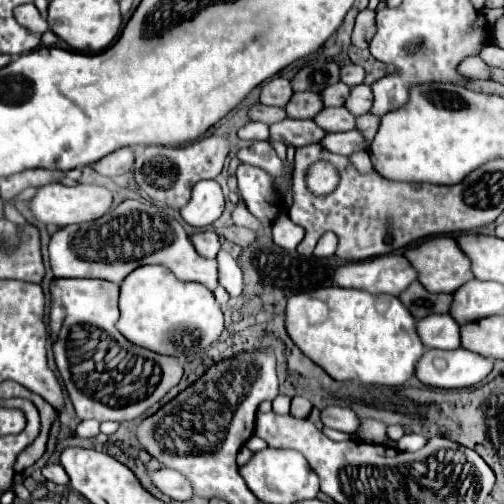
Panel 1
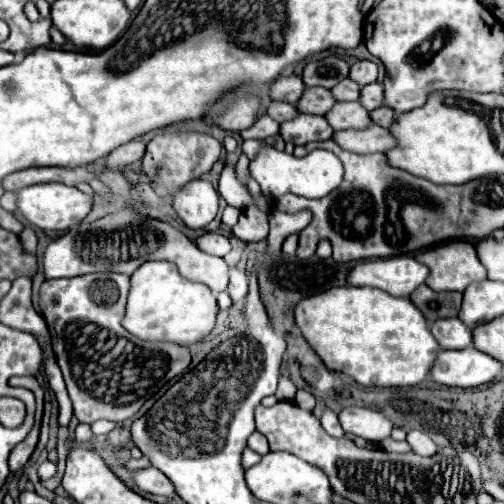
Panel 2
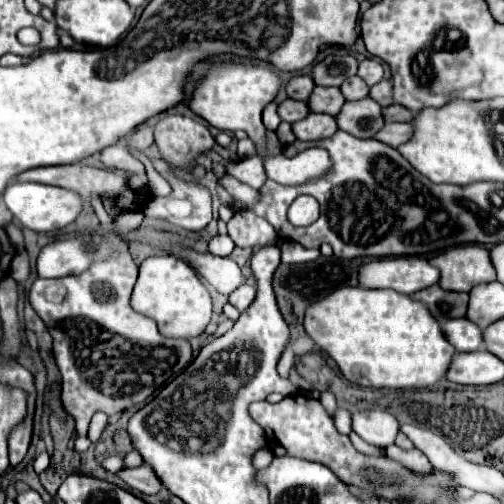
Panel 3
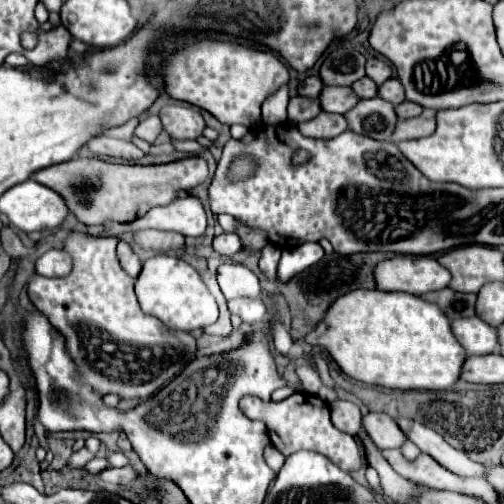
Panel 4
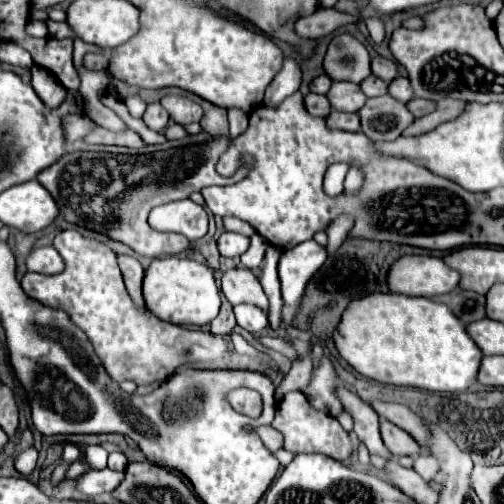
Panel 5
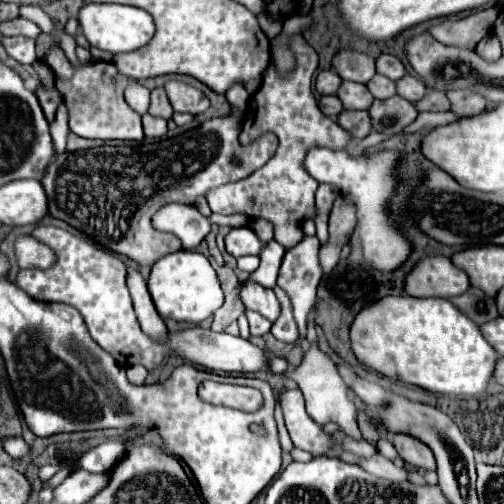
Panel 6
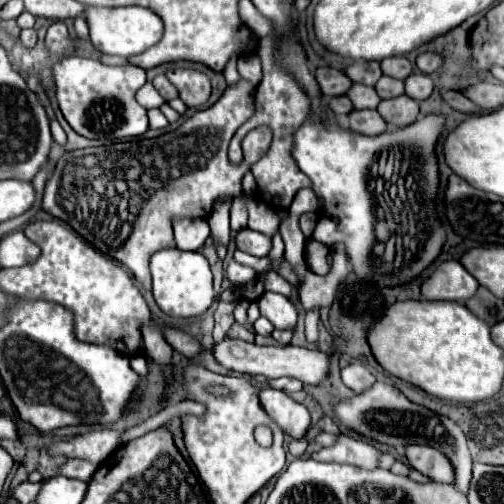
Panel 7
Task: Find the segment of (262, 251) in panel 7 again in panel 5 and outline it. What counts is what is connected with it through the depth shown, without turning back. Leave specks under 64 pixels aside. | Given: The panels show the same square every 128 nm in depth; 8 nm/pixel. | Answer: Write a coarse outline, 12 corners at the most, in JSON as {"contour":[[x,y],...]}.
{"contour":[[236,232],[218,238],[222,256],[242,256],[250,240]]}

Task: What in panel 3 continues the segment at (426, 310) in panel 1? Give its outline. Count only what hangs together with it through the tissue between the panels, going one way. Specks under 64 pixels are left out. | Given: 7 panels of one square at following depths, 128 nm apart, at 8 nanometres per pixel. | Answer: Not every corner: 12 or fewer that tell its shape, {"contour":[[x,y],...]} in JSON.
{"contour":[[438,286],[414,292],[436,320],[466,316],[468,294]]}

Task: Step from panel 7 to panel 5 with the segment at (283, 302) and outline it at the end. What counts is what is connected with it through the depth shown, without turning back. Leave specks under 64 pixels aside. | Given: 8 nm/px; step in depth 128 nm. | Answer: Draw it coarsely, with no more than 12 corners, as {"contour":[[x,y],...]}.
{"contour":[[248,268],[222,274],[230,304],[254,304],[268,312],[268,298]]}

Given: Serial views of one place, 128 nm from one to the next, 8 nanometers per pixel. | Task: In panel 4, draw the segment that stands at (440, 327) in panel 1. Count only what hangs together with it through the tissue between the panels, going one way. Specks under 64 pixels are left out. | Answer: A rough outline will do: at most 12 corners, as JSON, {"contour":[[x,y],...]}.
{"contour":[[478,316],[454,320],[452,334],[468,356],[500,350],[496,328]]}

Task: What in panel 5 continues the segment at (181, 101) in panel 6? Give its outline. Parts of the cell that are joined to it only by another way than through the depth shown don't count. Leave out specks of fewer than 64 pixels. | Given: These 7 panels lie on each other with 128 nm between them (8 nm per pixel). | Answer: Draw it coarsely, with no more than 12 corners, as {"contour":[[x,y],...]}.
{"contour":[[184,96],[160,104],[180,126],[200,122],[202,108]]}

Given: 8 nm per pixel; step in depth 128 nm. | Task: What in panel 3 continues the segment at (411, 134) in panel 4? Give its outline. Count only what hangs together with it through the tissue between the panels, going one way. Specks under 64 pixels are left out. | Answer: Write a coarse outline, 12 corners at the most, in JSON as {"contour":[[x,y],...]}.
{"contour":[[384,124],[374,138],[398,148],[412,138],[412,124]]}

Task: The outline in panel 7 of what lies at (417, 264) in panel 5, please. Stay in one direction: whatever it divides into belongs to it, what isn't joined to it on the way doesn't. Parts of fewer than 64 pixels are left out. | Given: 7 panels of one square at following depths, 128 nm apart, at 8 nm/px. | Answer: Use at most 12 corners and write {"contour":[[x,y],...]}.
{"contour":[[458,260],[422,280],[426,300],[466,302],[478,282]]}

